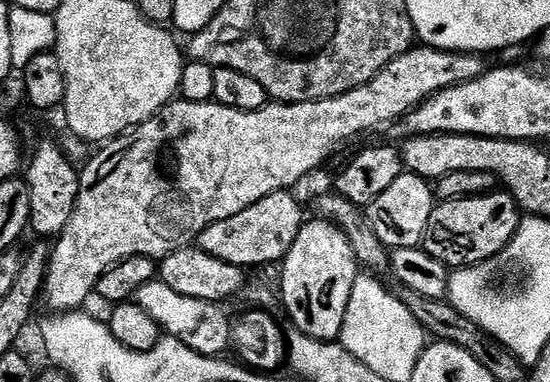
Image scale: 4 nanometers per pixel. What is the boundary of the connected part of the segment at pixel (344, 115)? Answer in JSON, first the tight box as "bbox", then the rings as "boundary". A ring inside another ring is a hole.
{"bbox":[43,46,487,314],"boundary":[[[414,46],[409,49],[409,51],[404,52],[402,56],[399,58],[395,58],[395,62],[391,62],[384,68],[383,70],[379,70],[379,74],[375,74],[375,78],[371,78],[371,82],[367,82],[363,86],[359,86],[355,90],[351,90],[347,94],[339,94],[335,98],[327,98],[326,100],[316,100],[315,102],[303,102],[302,104],[283,104],[280,102],[269,102],[266,103],[265,107],[260,108],[259,110],[255,110],[254,112],[241,112],[237,108],[228,108],[227,106],[223,106],[222,104],[216,102],[210,102],[207,104],[200,104],[199,102],[191,102],[190,100],[182,100],[180,98],[174,99],[172,102],[165,105],[161,111],[155,113],[151,117],[150,120],[144,120],[143,123],[134,131],[132,134],[126,134],[118,139],[110,140],[108,143],[104,145],[105,148],[102,150],[98,156],[93,156],[89,160],[89,165],[84,169],[83,167],[80,169],[80,180],[78,182],[78,198],[75,202],[74,212],[71,214],[70,221],[67,222],[66,228],[62,230],[61,234],[56,237],[55,243],[57,245],[54,248],[51,248],[49,252],[49,272],[45,276],[45,287],[43,289],[43,300],[49,303],[50,313],[53,314],[64,314],[66,312],[75,312],[78,311],[82,307],[81,303],[84,302],[88,296],[92,297],[94,295],[97,283],[99,282],[99,278],[105,273],[108,268],[111,266],[115,266],[119,262],[123,262],[127,258],[131,258],[132,256],[151,256],[154,258],[164,258],[168,256],[169,253],[176,251],[178,248],[188,248],[190,245],[196,241],[196,238],[199,234],[203,234],[203,230],[207,230],[207,226],[211,226],[211,222],[223,222],[223,218],[231,218],[231,214],[239,214],[239,210],[247,210],[247,206],[255,206],[255,202],[259,202],[259,198],[267,198],[267,194],[275,194],[276,192],[284,192],[286,190],[296,189],[296,184],[300,182],[301,179],[304,178],[308,172],[313,172],[317,167],[320,166],[321,163],[324,162],[325,159],[328,158],[329,155],[332,154],[336,148],[341,148],[344,146],[348,140],[353,140],[356,136],[361,136],[364,132],[373,132],[376,128],[381,128],[384,124],[392,125],[394,122],[401,119],[402,116],[408,114],[410,110],[413,108],[417,108],[420,104],[426,100],[427,98],[431,98],[435,93],[439,90],[447,90],[451,86],[459,86],[463,82],[471,82],[475,78],[479,78],[481,73],[486,71],[487,64],[484,64],[482,57],[478,55],[476,52],[443,52],[435,48],[431,48],[428,46]]]}

